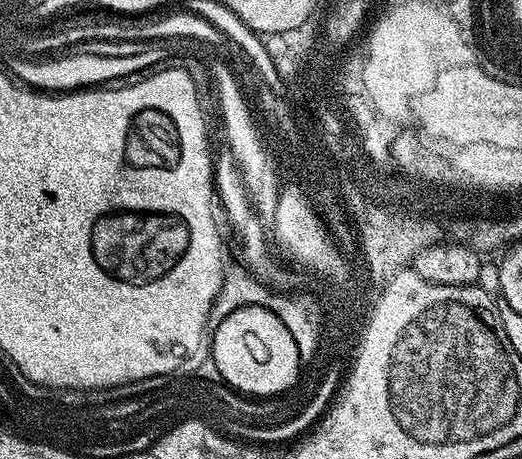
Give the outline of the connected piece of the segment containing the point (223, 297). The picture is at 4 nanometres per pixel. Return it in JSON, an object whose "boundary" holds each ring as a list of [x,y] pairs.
{"boundary":[[[228,260],[223,266],[222,285],[219,288],[218,295],[215,297],[212,312],[213,319],[219,323],[221,317],[225,317],[243,306],[254,305],[254,299],[259,299],[259,305],[261,306],[271,303],[281,313],[279,319],[288,328],[290,335],[293,336],[300,364],[312,364],[323,343],[323,340],[317,336],[317,333],[319,333],[319,317],[317,317],[315,305],[309,299],[305,301],[305,299],[296,299],[294,295],[289,296],[270,291],[250,274],[240,260]]]}

